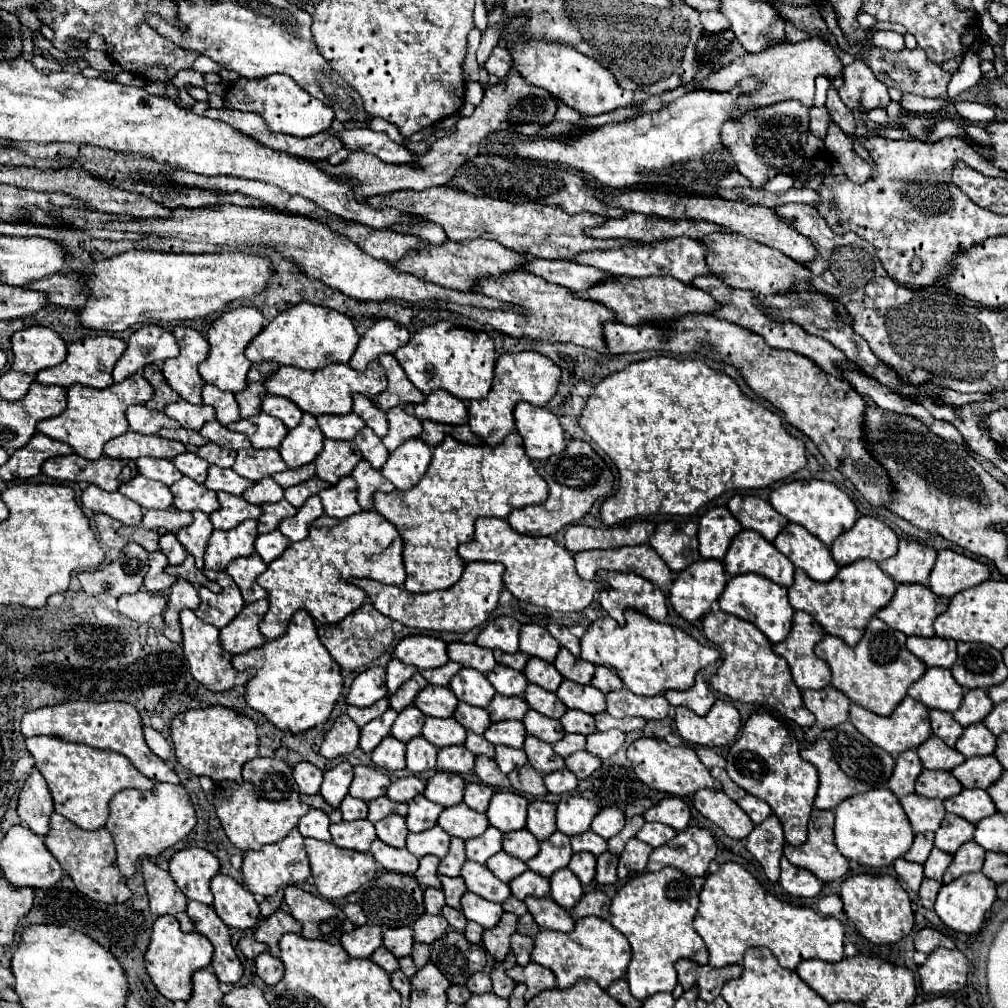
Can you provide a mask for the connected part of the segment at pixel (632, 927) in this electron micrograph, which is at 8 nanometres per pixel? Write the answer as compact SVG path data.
M668 866L658 872L646 872L630 878L616 892L610 904L610 924L620 930L632 946L626 982L634 998L646 1000L658 992L672 992L678 984L674 962L680 958L692 958L698 964L708 964L706 944L692 926L696 908L698 892L694 890L690 876Z

